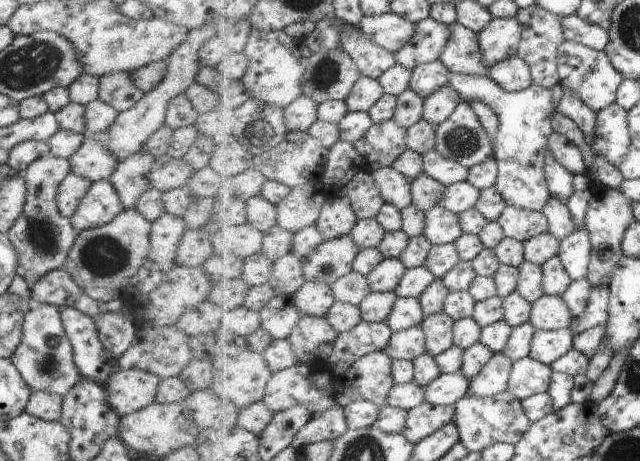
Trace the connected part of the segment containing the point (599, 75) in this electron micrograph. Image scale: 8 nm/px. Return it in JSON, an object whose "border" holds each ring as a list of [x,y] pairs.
{"border":[[[565,40],[559,55],[560,76],[565,88],[578,93],[587,105],[597,112],[617,103],[620,85],[624,83],[624,75],[612,64],[611,58],[605,52],[591,49],[589,46]]]}

